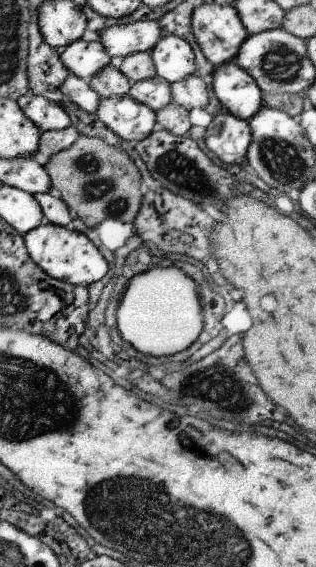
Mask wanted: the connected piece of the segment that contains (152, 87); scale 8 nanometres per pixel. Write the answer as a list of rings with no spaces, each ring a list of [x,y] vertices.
[[[156,74],[153,78],[134,83],[129,95],[137,102],[151,107],[151,110],[158,111],[172,101],[170,85],[170,82]]]

